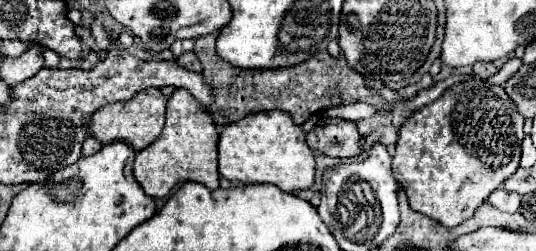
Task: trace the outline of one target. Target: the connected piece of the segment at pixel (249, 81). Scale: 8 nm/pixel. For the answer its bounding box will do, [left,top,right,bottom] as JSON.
[194,34,392,126]

